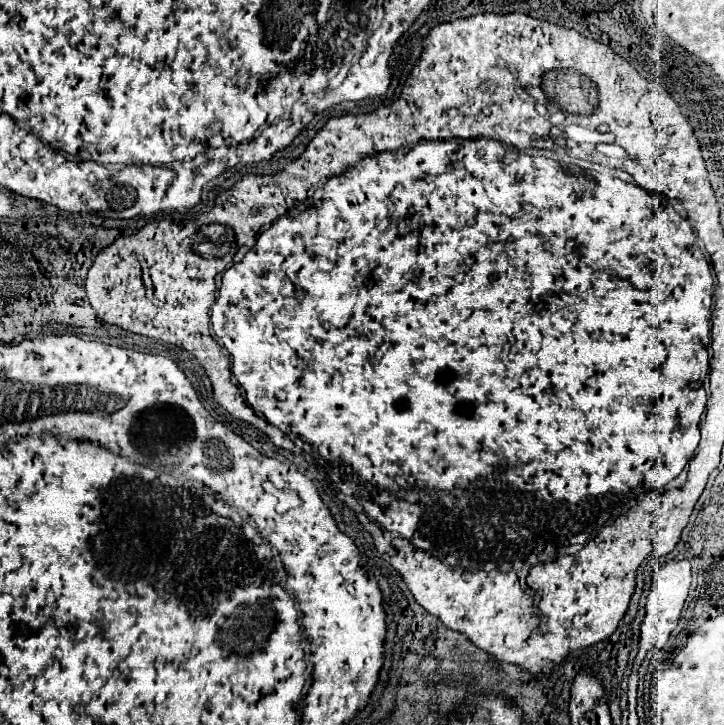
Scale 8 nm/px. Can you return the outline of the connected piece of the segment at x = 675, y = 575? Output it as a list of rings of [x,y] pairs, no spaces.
[[[688,560],[668,562],[660,568],[660,572],[654,574],[652,586],[648,592],[648,600],[646,600],[646,616],[640,626],[640,648],[638,648],[638,654],[636,654],[636,660],[632,666],[632,674],[628,680],[636,680],[636,668],[640,668],[640,664],[650,648],[664,648],[664,644],[668,642],[670,634],[674,632],[674,628],[680,620],[680,612],[688,598],[688,590],[690,590],[690,562]]]

